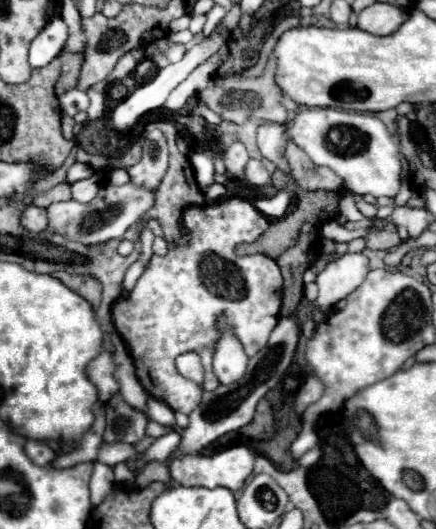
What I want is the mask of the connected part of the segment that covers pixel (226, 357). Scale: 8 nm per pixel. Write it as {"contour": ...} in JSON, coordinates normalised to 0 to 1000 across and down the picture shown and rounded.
{"contour":[[[502,603],[502,622],[507,622],[511,633],[507,633],[507,641],[498,645],[498,656],[493,656],[489,701],[511,728],[525,728],[525,724],[539,724],[557,713],[571,675],[562,671],[557,652],[530,629],[530,618],[516,614],[511,603]]]}

